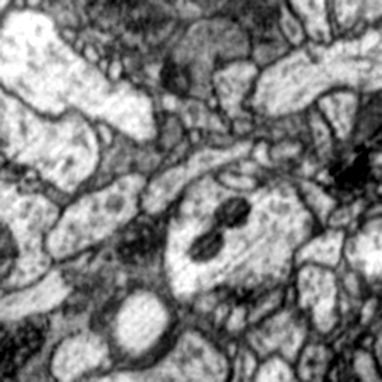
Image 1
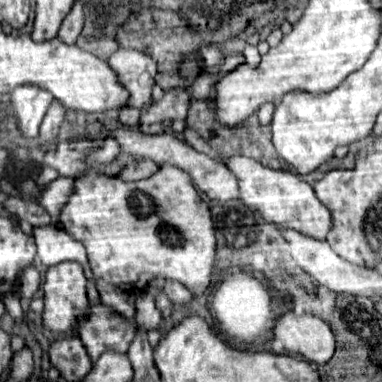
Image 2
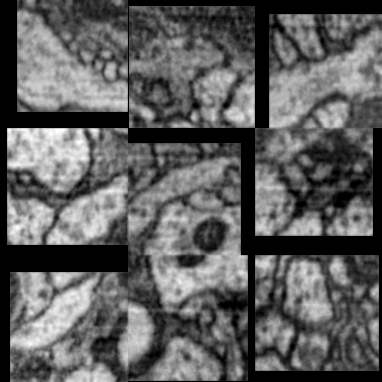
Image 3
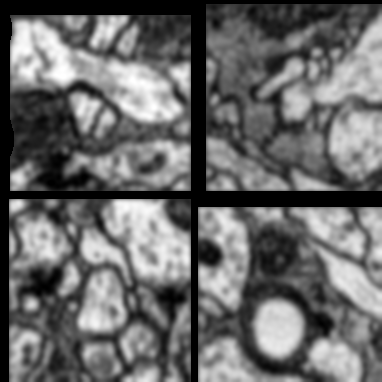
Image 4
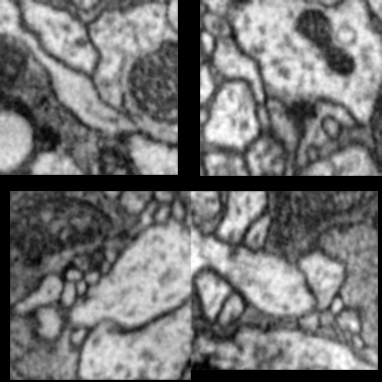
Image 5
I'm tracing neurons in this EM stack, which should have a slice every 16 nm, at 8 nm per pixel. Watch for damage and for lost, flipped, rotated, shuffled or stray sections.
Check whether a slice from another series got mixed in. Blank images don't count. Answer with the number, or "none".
none

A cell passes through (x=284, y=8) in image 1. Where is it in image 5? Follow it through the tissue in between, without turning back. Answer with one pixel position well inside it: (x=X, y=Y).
(x=255, y=239)

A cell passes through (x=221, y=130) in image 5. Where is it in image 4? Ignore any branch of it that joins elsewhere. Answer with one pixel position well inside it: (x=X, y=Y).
(x=102, y=308)

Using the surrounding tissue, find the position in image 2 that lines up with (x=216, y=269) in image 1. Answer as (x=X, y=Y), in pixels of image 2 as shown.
(x=163, y=258)

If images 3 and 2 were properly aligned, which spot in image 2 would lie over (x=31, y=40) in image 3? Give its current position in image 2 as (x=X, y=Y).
(x=328, y=18)

